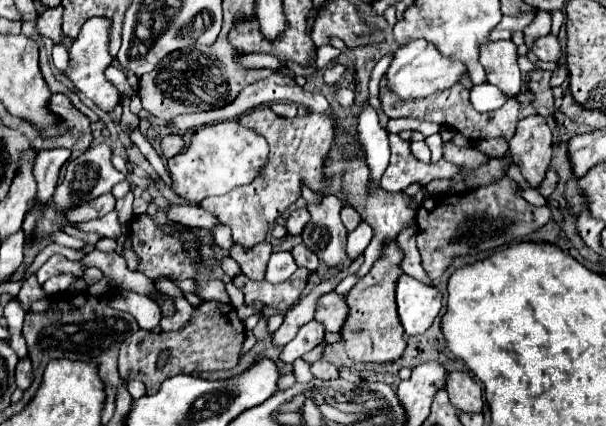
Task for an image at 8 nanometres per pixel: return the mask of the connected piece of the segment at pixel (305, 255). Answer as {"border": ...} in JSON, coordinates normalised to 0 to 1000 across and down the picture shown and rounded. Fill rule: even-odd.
{"border":[[[500,570],[490,575],[490,580],[480,589],[480,599],[483,599],[483,608],[487,608],[487,617],[490,617],[493,627],[503,627],[503,631],[510,636],[510,646],[517,646],[517,641],[523,636],[523,622],[526,622],[523,599],[517,599]]]}

